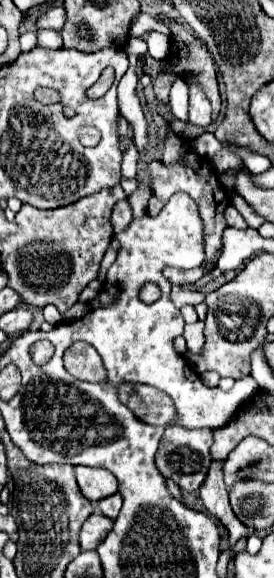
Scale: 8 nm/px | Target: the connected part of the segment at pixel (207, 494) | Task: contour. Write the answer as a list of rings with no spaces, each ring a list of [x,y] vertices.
[[[212,462],[208,478],[202,484],[202,488],[200,488],[200,498],[202,498],[204,506],[206,506],[206,510],[212,516],[216,516],[222,522],[222,526],[226,528],[230,546],[234,546],[240,538],[248,538],[250,536],[248,528],[244,528],[244,524],[240,524],[240,520],[236,520],[236,516],[234,516],[234,512],[230,508],[228,490],[226,490],[224,480],[222,480],[220,464]]]

